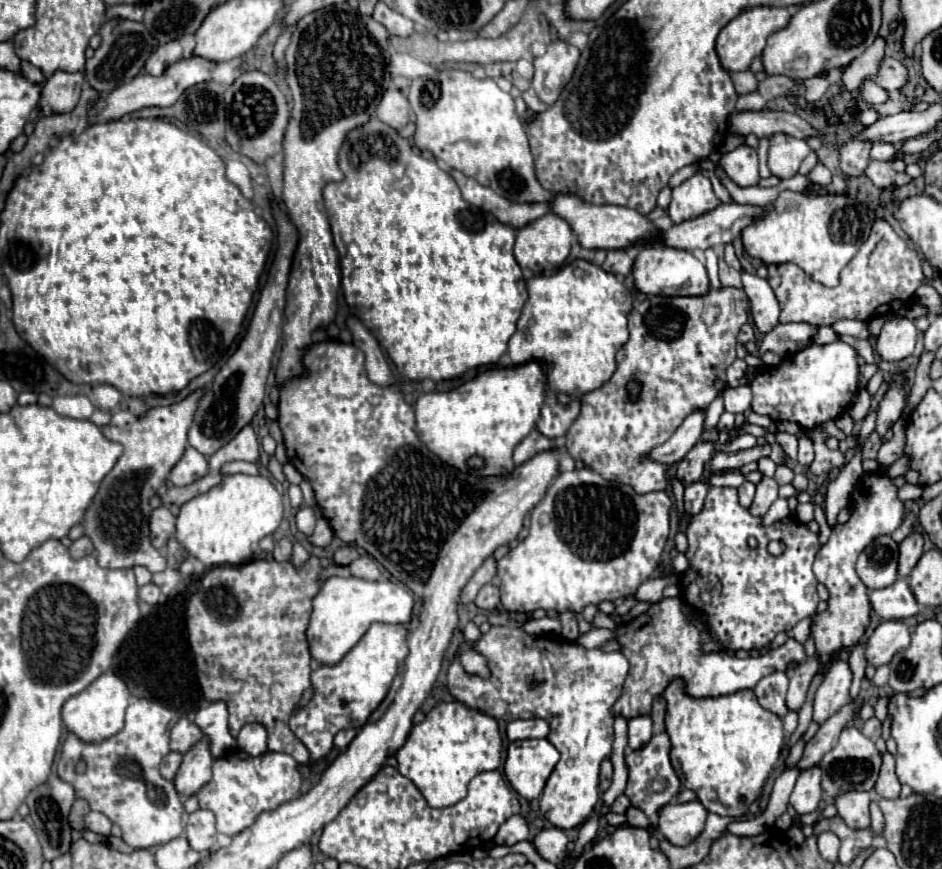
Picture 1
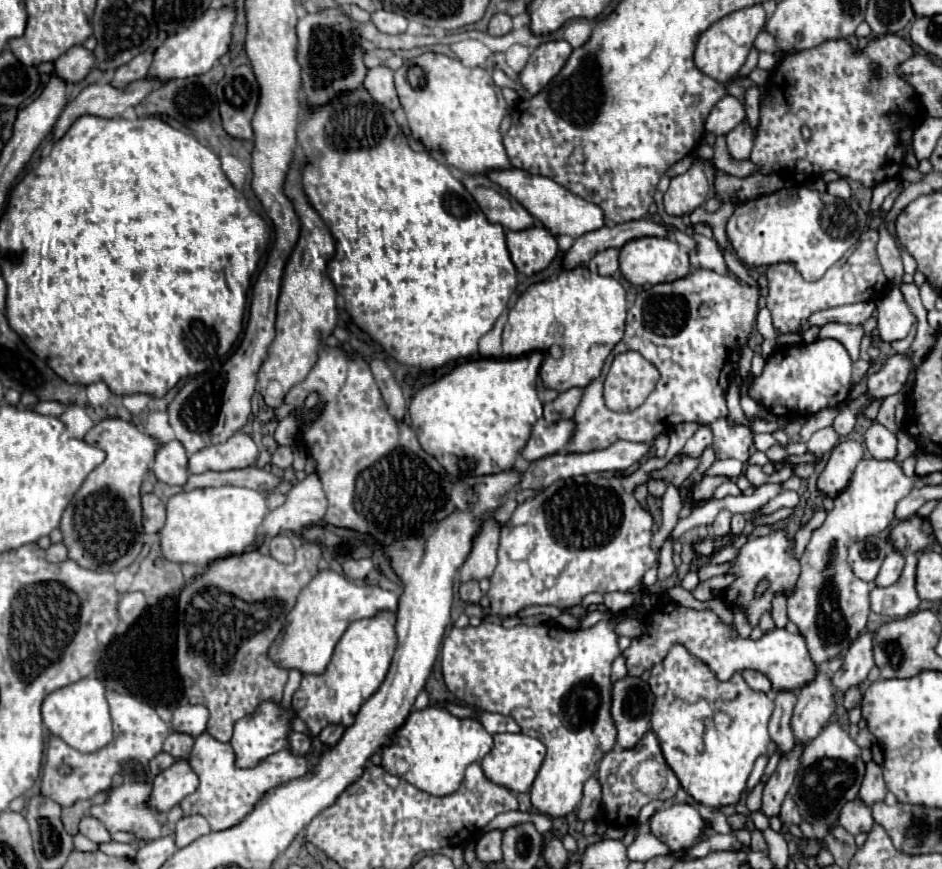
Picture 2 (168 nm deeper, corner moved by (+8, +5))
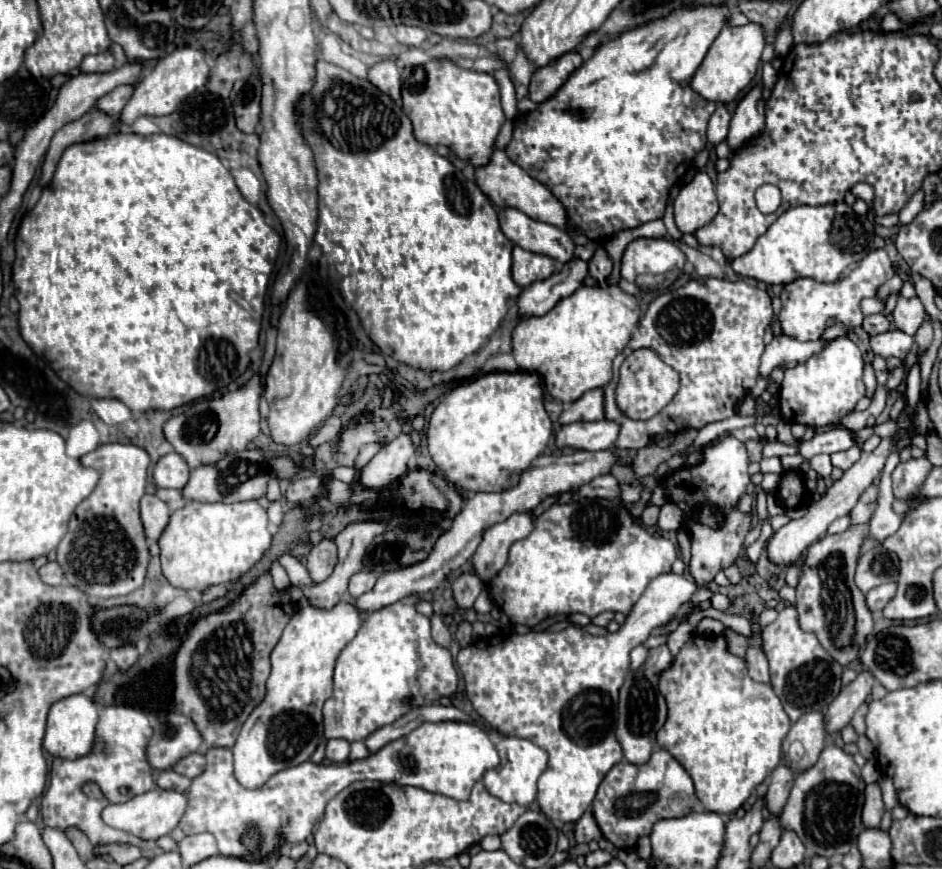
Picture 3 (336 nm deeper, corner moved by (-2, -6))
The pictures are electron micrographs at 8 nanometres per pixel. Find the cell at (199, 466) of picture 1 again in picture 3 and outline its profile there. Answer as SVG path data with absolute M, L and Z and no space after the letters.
M173 451L173 453L169 453L157 461L155 471L153 471L153 479L155 479L157 487L183 489L187 485L189 471L191 469L187 467L185 459Z

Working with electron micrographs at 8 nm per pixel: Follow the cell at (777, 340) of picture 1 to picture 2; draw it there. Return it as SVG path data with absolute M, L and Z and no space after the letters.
M859 302L859 304L849 304L849 306L837 306L829 310L815 312L809 320L807 326L823 326L827 322L841 322L841 324L865 324L875 312L873 302Z

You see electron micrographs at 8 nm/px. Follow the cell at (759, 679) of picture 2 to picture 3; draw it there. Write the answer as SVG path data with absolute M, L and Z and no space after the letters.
M755 635L751 637L751 645L747 651L747 665L749 665L749 677L757 683L769 683L769 671L767 671L767 661L761 651L761 637Z

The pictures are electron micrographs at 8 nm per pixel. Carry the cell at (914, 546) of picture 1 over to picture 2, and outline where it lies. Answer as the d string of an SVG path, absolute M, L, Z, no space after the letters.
M893 550L893 552L883 560L881 570L879 570L879 574L877 574L877 578L875 578L873 584L879 586L879 588L891 586L893 582L897 582L901 570L903 570L903 556Z

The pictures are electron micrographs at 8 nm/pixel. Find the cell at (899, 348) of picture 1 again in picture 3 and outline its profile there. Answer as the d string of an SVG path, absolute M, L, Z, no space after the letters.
M899 295L897 305L893 309L895 329L913 337L917 329L923 325L923 321L925 321L925 307L921 305L921 301L917 297L905 299L903 295Z

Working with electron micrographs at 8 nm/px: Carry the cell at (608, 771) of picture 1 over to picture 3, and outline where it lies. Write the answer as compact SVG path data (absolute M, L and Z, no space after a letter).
M585 811L581 821L577 821L575 825L575 839L577 843L589 843L589 841L599 841L603 835L601 835L601 829L593 817L591 811Z

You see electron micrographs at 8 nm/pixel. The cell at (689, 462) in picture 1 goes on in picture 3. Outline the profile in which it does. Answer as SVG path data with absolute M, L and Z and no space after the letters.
M649 503L641 515L641 523L647 525L647 527L655 527L657 525L657 517L659 517L659 507Z

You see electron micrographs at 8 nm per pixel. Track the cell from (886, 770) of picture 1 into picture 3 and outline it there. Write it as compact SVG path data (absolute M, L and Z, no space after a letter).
M871 783L865 789L863 825L865 827L879 827L883 813L885 813L885 803L883 803L883 797L881 797L881 787L877 783Z

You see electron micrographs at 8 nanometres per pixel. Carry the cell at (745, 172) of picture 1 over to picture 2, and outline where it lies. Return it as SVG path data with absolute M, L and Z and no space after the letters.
M743 120L739 126L735 126L735 130L727 132L725 138L727 138L727 148L733 158L737 158L737 160L749 158L751 148L753 148L753 130L747 120Z

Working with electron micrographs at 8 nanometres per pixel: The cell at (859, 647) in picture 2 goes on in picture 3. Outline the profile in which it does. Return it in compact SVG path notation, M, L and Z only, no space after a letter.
M865 669L849 685L845 685L841 689L841 693L829 703L829 707L825 711L825 725L827 725L829 733L839 731L841 727L845 727L851 721L853 713L869 697L873 683L875 683L873 673Z

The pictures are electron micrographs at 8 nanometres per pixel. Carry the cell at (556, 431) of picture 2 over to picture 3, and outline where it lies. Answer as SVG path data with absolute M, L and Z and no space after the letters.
M609 419L593 423L571 423L561 425L555 433L557 449L585 449L585 451L603 451L611 449L617 441L619 425Z

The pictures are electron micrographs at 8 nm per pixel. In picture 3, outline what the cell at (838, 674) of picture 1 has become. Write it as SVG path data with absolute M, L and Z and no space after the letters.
M809 711L791 725L785 741L783 755L793 771L805 771L817 763L825 747L825 715L823 711Z

